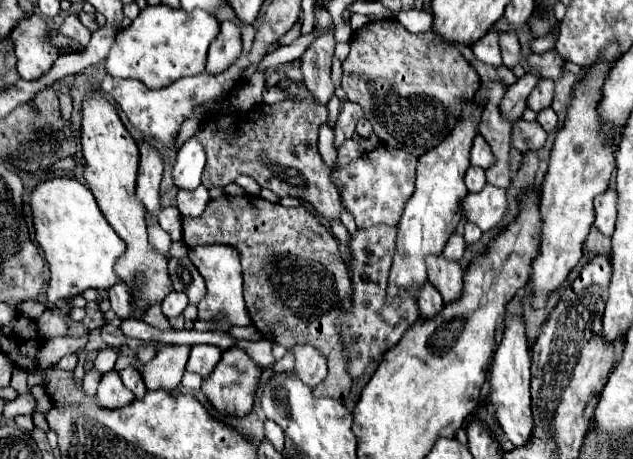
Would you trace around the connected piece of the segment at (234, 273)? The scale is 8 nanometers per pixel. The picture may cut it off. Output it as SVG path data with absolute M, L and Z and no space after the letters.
M199 246L189 250L189 258L195 264L195 268L201 272L201 276L207 282L207 294L205 300L199 304L199 318L201 320L211 320L217 314L223 314L233 326L249 326L249 314L243 302L243 280L241 280L241 264L239 264L239 254L231 246Z

